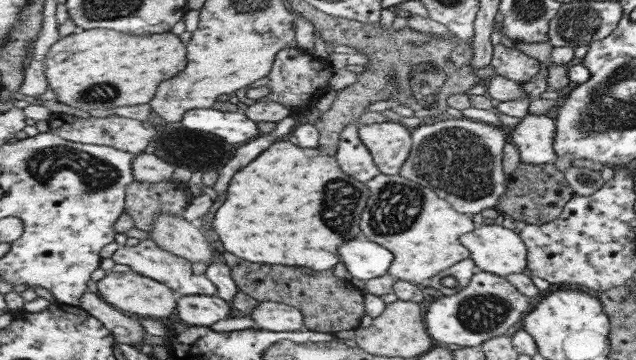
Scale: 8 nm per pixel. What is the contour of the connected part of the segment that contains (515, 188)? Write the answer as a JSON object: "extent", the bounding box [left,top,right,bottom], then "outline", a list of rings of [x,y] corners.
{"extent":[495,161,573,224],"outline":[[[520,161],[508,176],[504,194],[496,200],[495,210],[500,211],[506,219],[521,220],[526,224],[546,224],[558,218],[562,207],[572,198],[573,192],[566,182],[563,172],[550,164],[526,164]]]}

